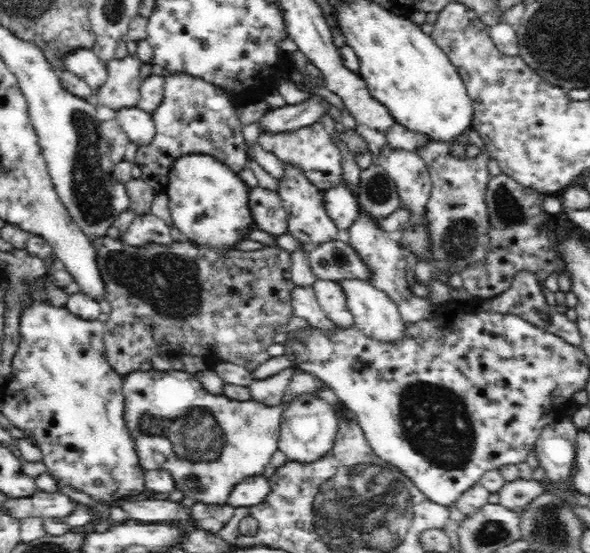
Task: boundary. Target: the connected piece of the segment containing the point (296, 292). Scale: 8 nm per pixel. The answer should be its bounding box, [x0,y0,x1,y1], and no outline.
[289,283,336,328]

